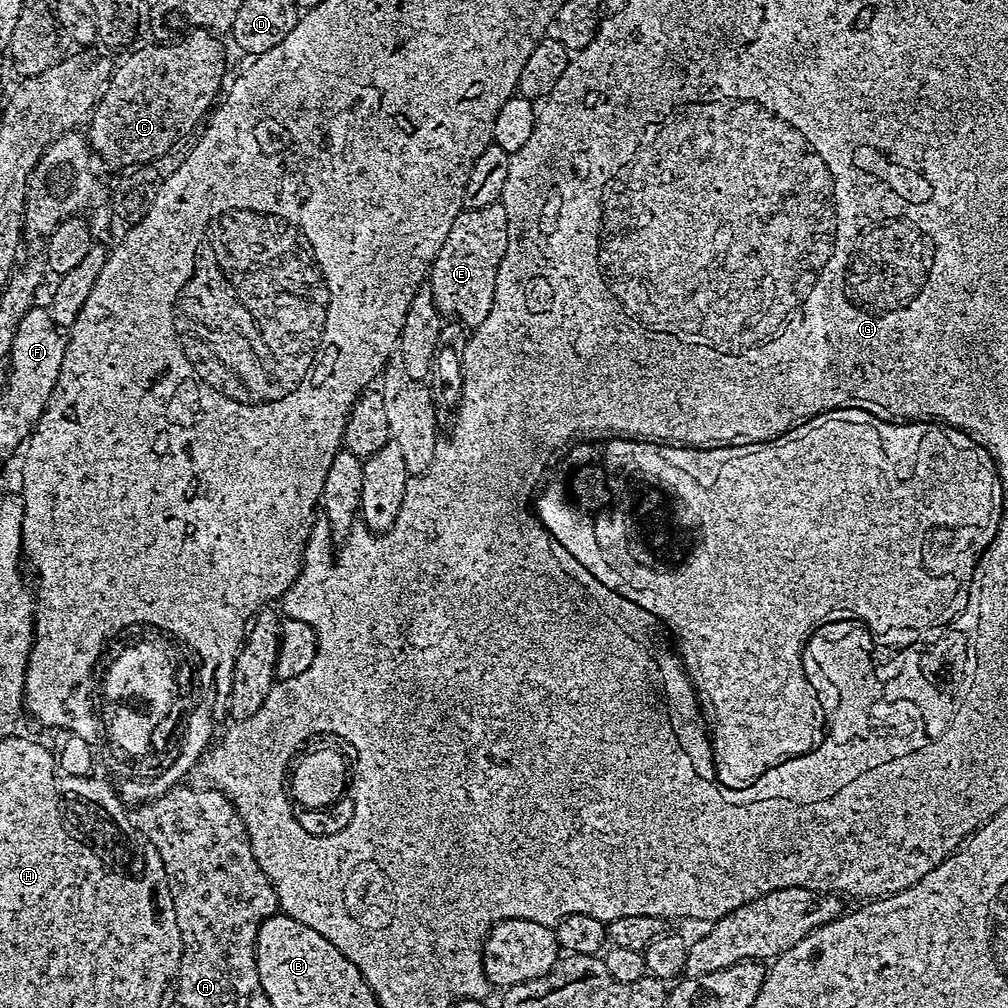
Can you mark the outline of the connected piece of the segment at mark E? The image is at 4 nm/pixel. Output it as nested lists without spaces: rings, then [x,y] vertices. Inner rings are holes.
[[[498,202],[490,206],[460,211],[458,218],[454,218],[454,226],[450,226],[450,234],[446,234],[446,242],[442,242],[442,250],[438,250],[434,258],[431,272],[426,277],[426,287],[432,291],[432,297],[441,317],[453,316],[465,324],[465,329],[471,330],[483,322],[486,314],[490,314],[490,306],[494,306],[494,286],[498,278],[498,266],[502,262],[502,254],[506,254],[507,241],[506,212]]]

